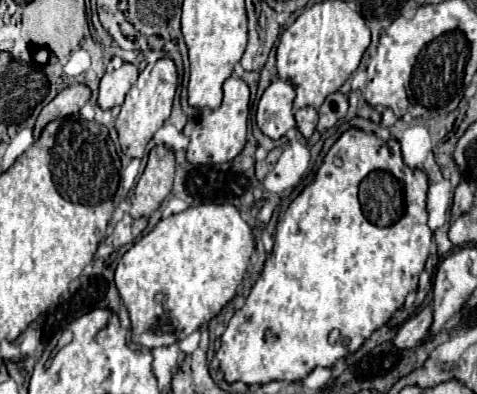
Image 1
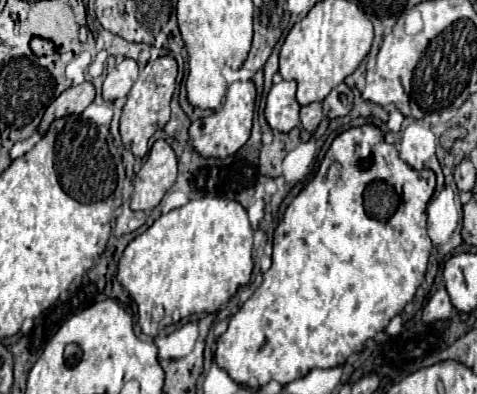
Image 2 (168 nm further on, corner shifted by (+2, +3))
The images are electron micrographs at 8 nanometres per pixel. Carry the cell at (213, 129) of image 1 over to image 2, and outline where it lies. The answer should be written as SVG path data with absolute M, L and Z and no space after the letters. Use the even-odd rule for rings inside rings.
M238 81L228 87L224 105L210 117L198 119L190 125L190 137L194 139L194 149L204 157L228 157L234 155L250 137L252 117L254 117L256 87L252 81Z

